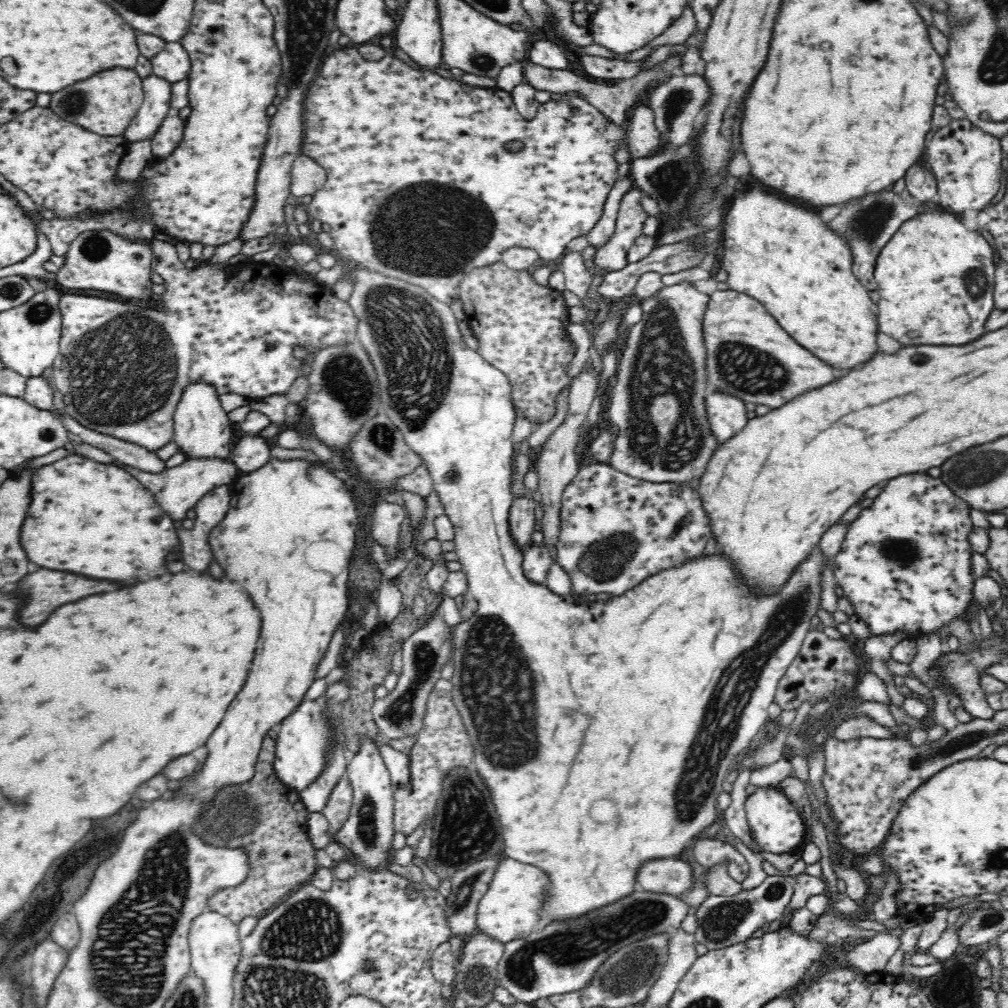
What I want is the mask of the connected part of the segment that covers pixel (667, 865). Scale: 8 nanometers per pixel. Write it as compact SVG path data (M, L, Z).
M654 858L640 866L637 888L681 896L692 886L692 871L682 858Z

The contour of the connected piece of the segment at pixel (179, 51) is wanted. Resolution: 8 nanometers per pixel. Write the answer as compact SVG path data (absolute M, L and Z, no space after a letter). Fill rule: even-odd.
M180 42L166 43L164 50L152 58L152 66L153 75L169 84L186 80L190 75L190 57Z

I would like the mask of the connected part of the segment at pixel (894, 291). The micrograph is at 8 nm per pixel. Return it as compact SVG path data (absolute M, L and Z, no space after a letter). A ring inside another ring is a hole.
M923 210L916 218L908 218L876 258L880 332L908 346L958 346L980 338L986 334L984 324L995 309L992 290L996 261L990 238L964 227L954 213Z

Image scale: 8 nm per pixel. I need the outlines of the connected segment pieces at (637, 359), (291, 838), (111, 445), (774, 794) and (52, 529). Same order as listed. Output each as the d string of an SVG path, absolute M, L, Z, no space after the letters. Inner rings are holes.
M682 283L675 286L664 287L659 290L654 297L640 301L643 310L643 317L640 322L629 328L628 338L625 340L626 345L619 353L619 363L617 364L616 382L612 386L610 392L610 408L608 408L609 421L618 426L618 434L612 442L613 450L608 464L616 470L630 475L632 478L638 478L646 482L666 483L674 482L680 485L696 486L700 477L704 474L710 457L714 451L720 446L720 442L716 440L713 432L710 430L708 422L707 410L705 405L706 386L708 386L708 378L706 378L707 350L706 340L703 337L703 318L709 303L710 297L696 290L690 283Z
M263 738L262 748L255 764L255 773L251 781L240 786L228 786L217 796L215 805L202 816L195 830L202 834L208 844L216 846L241 846L249 856L251 871L247 879L237 887L219 890L208 902L208 910L228 917L234 924L239 924L246 916L260 918L268 914L274 907L286 900L292 892L302 885L310 883L318 864L316 863L316 850L308 834L308 811L300 800L298 791L287 787L275 775L273 762L275 759L275 743L272 738Z
M60 417L59 419L69 432L80 436L83 442L108 452L115 458L116 462L122 462L132 468L152 474L158 474L168 469L165 461L158 458L155 451L86 428L74 417Z
M762 787L746 799L745 811L752 836L761 848L774 854L794 852L800 848L806 836L806 825L796 807L777 787Z
M77 454L68 455L51 464L42 466L33 470L30 476L30 504L28 506L28 516L26 516L24 526L22 526L22 548L26 550L28 558L36 564L40 564L42 568L50 568L50 570L66 570L66 572L76 572L82 576L90 576L90 578L102 578L102 580L112 580L124 586L134 586L138 582L146 582L148 578L160 576L166 572L164 568L164 558L168 556L168 552L176 546L181 546L176 529L174 528L174 520L166 512L162 512L162 508L155 501L154 495L138 479L132 477L128 471L118 468L116 462L110 464L102 464L91 459L87 459Z

